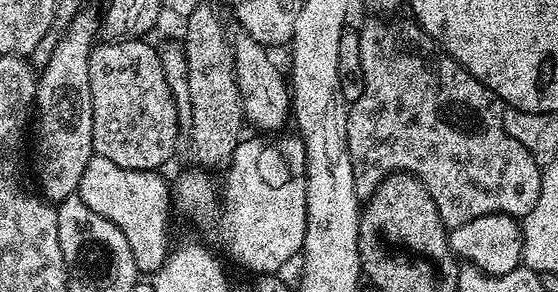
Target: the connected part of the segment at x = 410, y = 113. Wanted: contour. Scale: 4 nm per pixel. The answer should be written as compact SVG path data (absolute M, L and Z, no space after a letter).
M374 17L371 23L366 23L360 27L358 40L360 41L360 65L362 66L362 92L355 103L349 104L348 110L348 153L352 157L352 181L358 194L359 200L369 199L381 183L395 173L405 173L414 176L424 185L436 203L436 209L440 217L445 221L447 228L453 229L472 221L476 217L485 215L513 215L523 217L536 205L537 198L540 197L542 171L533 157L524 148L513 140L505 132L502 124L502 112L504 104L497 95L491 93L476 77L472 77L461 67L451 55L446 54L417 22L410 23L385 23L385 18Z

